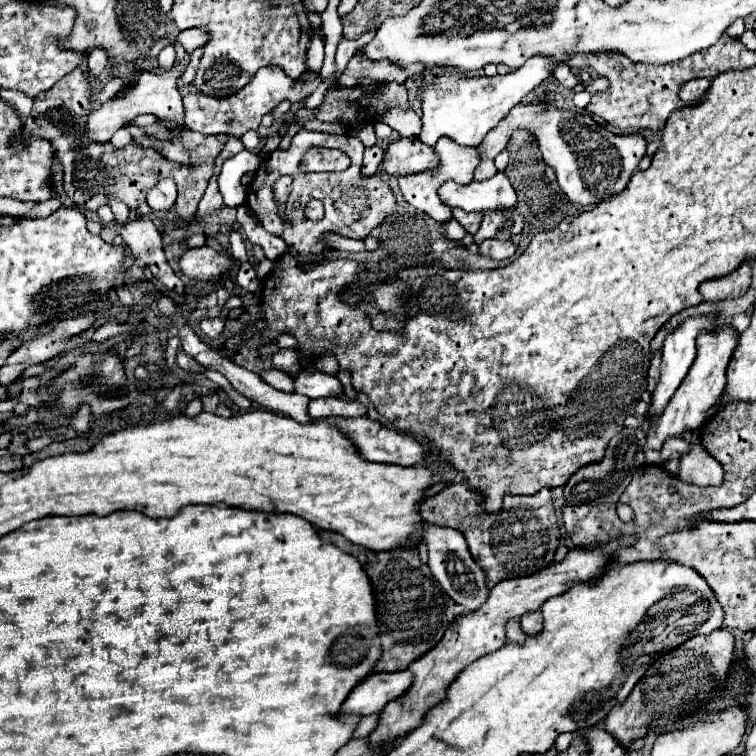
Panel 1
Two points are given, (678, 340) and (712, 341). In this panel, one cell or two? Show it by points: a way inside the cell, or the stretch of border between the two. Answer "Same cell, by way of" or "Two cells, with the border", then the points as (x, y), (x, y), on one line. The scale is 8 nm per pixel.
Two cells, with the border (673, 395), (689, 373), (697, 357), (697, 338), (703, 332), (715, 331), (719, 324)

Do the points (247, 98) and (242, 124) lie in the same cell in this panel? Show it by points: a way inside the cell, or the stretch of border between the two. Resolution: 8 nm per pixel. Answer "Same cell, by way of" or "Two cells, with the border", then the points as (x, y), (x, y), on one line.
Same cell, by way of (253, 108)

